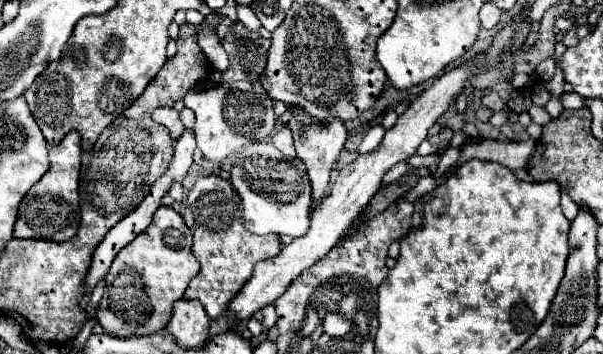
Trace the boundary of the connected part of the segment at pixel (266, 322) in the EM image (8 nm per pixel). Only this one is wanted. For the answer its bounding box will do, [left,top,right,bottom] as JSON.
[261,304,277,337]

